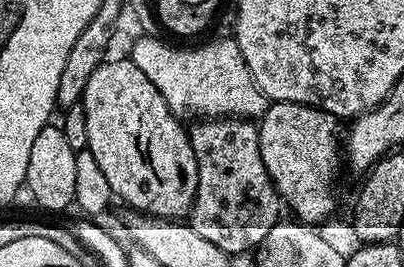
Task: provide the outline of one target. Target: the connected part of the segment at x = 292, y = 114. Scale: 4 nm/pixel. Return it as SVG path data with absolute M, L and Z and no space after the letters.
M282 100L270 103L257 124L259 154L263 154L263 166L267 166L271 182L282 201L293 200L292 215L312 226L330 219L337 204L333 183L337 180L337 167L343 164L343 140L339 132L337 136L337 124L338 117L321 108Z

